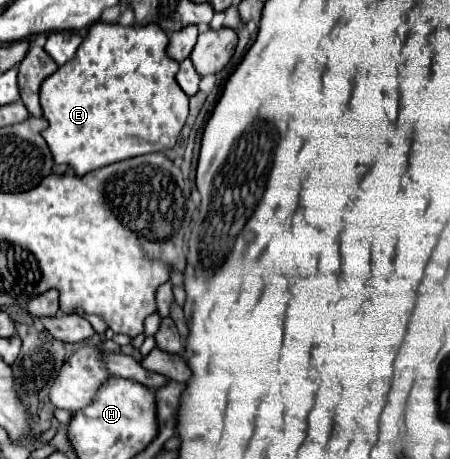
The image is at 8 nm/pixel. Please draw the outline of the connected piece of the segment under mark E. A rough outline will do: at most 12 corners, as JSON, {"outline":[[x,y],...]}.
{"outline":[[99,21],[41,85],[77,175],[167,151],[187,119],[155,23]]}

